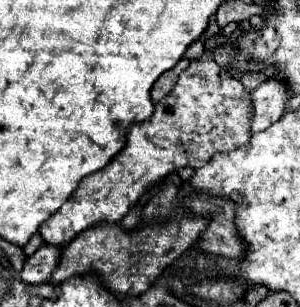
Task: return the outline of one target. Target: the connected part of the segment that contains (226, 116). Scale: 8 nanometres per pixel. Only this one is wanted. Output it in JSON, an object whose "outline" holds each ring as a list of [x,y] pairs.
{"outline":[[[205,50],[201,58],[191,60],[175,88],[155,104],[153,116],[129,130],[125,148],[103,170],[85,176],[69,200],[41,224],[41,236],[47,244],[61,246],[99,220],[123,220],[137,200],[167,174],[185,166],[201,168],[215,152],[231,152],[247,144],[251,116],[251,92],[217,66],[211,50]]]}

